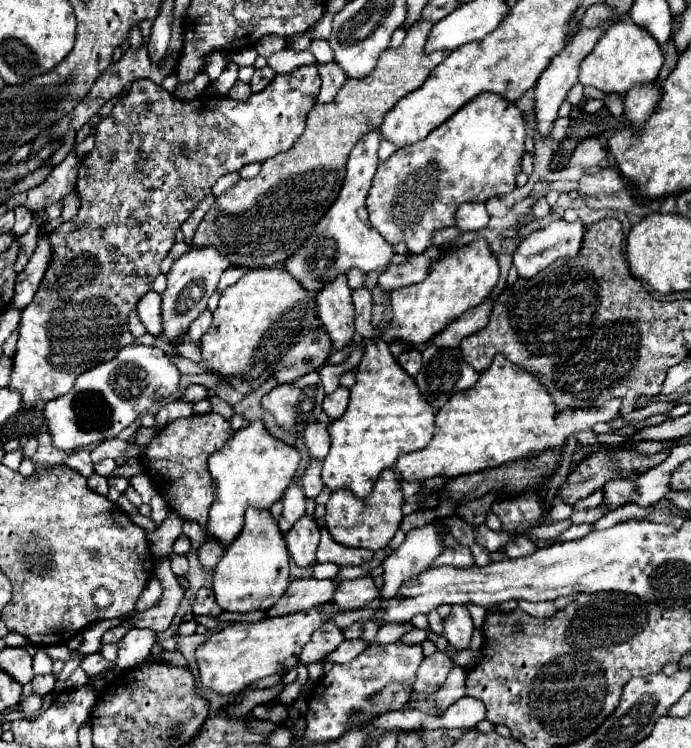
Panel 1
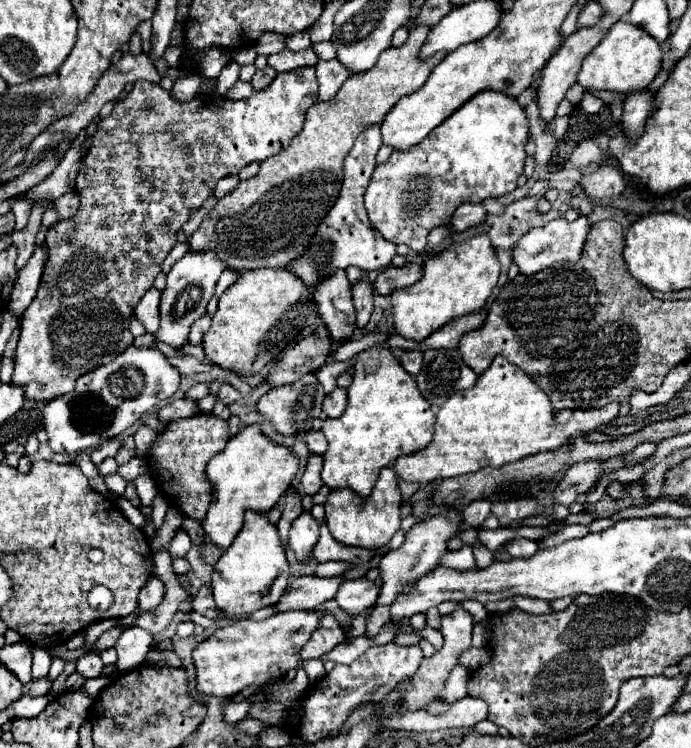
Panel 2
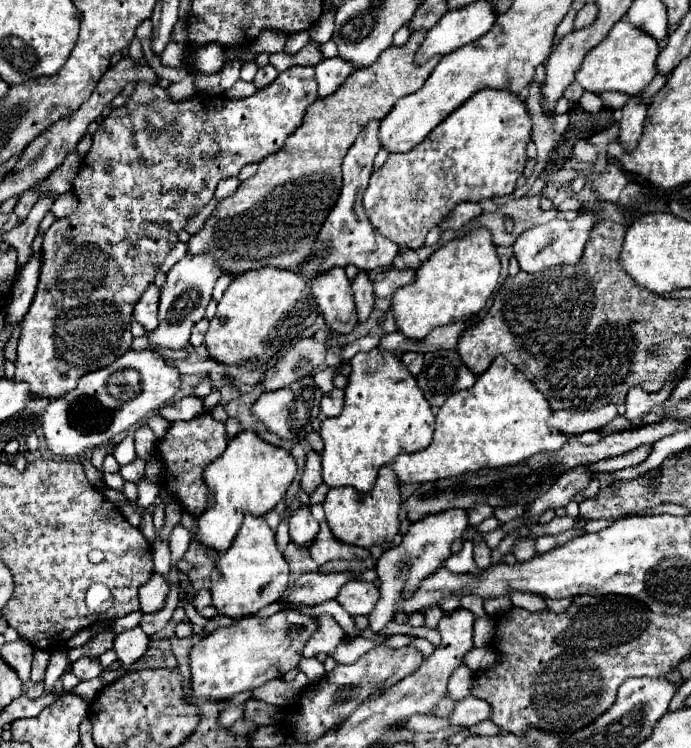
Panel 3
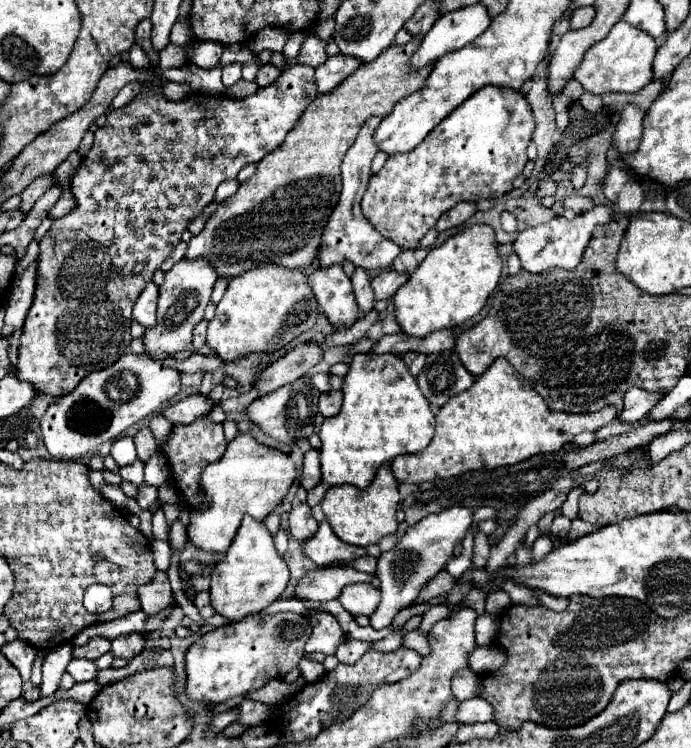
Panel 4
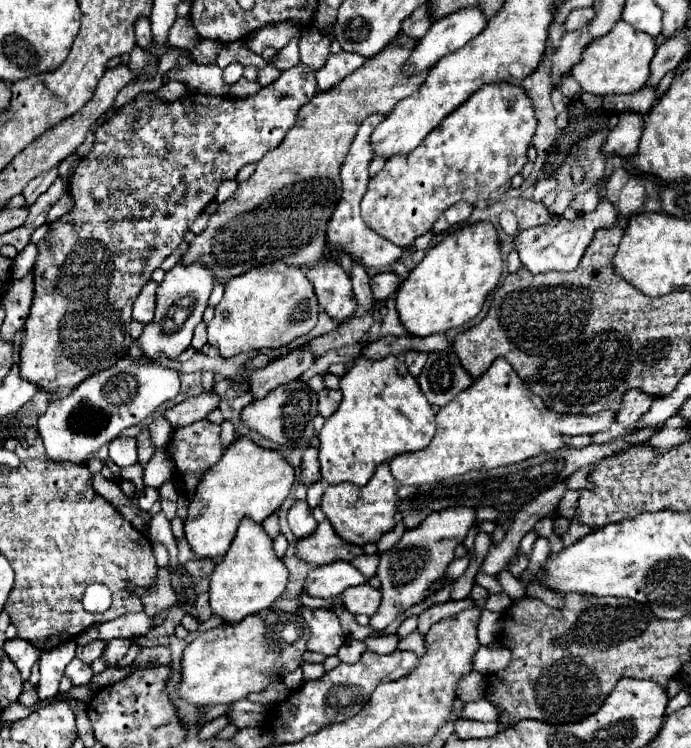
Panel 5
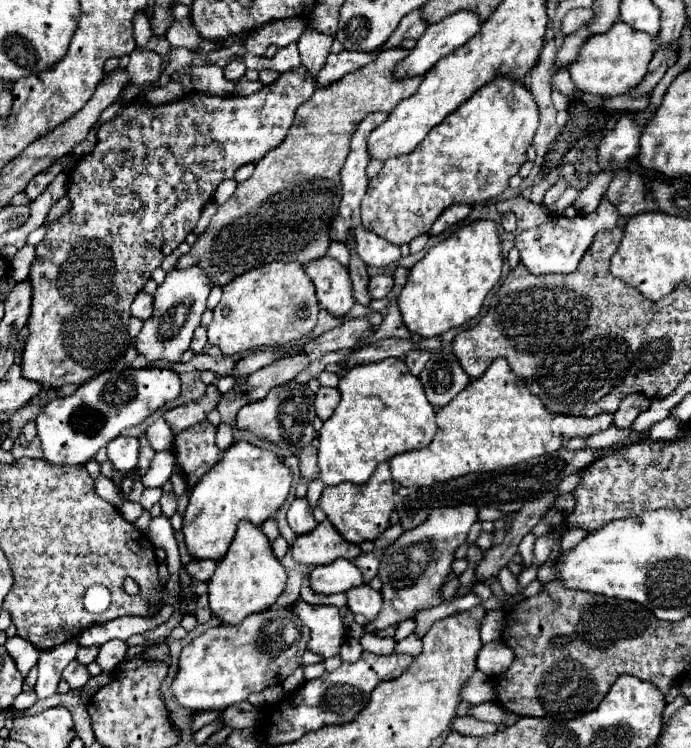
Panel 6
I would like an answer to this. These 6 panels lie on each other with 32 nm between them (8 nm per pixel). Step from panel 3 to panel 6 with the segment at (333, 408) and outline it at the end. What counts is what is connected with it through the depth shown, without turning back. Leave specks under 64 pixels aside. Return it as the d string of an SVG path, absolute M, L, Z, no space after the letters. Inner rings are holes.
M320 386L320 390L316 392L316 402L314 402L316 416L320 420L328 420L332 416L332 412L336 410L338 402L340 402L340 392L336 388Z

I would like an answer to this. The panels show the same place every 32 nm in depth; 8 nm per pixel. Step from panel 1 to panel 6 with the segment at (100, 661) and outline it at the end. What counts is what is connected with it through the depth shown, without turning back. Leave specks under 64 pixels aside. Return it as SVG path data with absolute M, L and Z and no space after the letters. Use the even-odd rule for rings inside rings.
M76 660L72 664L68 664L68 668L62 672L62 680L66 680L72 690L82 688L88 682L88 678L90 678L90 674L88 674L86 666L76 664Z

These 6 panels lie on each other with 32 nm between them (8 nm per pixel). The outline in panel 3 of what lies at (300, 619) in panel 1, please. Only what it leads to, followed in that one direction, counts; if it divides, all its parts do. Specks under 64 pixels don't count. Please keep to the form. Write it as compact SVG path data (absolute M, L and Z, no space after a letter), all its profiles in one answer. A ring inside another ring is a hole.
M284 610L268 618L248 616L232 622L230 626L216 628L212 634L200 638L190 650L190 690L192 698L230 700L232 696L256 690L272 678L284 678L286 672L302 660L302 648L312 636L316 624L312 616Z

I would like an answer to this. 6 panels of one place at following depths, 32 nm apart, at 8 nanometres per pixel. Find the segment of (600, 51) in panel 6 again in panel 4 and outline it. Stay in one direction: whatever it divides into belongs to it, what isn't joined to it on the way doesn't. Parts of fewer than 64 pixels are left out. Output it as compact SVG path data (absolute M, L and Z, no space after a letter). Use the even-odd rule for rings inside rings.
M624 20L616 22L608 36L596 42L584 54L582 64L574 70L574 78L590 94L608 94L608 92L638 92L652 80L652 58L658 46L652 36L640 32L638 28L628 26Z

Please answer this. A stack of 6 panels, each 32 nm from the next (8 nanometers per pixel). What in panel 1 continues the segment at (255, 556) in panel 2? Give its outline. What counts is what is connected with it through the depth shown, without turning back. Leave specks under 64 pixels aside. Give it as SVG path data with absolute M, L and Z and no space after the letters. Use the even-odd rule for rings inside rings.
M248 508L246 512L246 524L238 538L224 550L224 556L214 568L214 594L216 602L222 610L226 612L254 612L254 610L266 610L276 604L276 600L286 592L290 582L290 572L288 572L288 548L284 538L280 536L278 522L270 516L270 510L256 510Z

